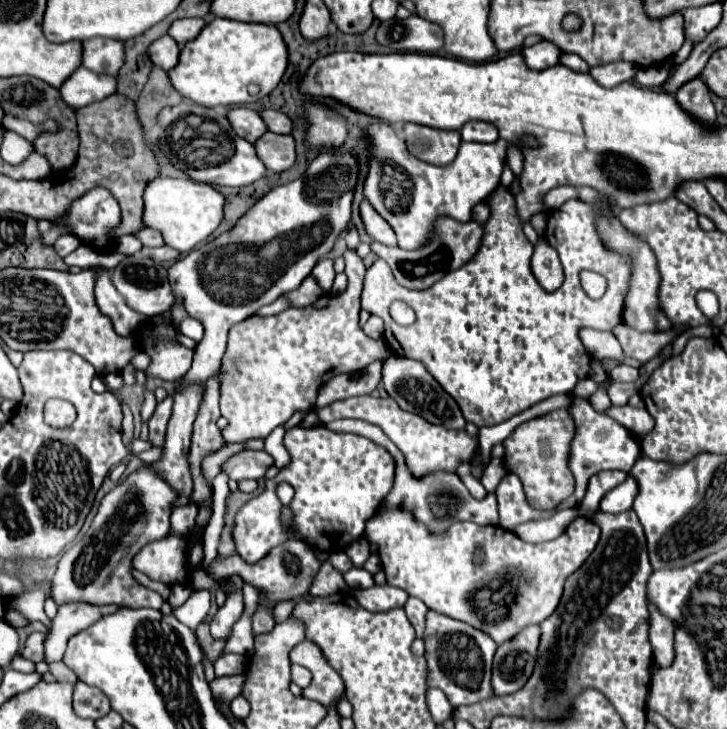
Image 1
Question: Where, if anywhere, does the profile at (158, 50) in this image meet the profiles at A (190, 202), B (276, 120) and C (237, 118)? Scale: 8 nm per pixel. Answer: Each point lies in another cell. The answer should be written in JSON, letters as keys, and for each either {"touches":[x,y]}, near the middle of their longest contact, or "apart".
{"A":"apart","B":"apart","C":"apart"}

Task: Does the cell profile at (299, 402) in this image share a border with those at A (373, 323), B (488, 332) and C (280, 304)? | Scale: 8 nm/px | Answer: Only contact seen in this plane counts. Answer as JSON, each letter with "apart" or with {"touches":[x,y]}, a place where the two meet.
{"A":{"touches":[370,336]},"B":{"touches":[362,288]},"C":{"touches":[272,314]}}

